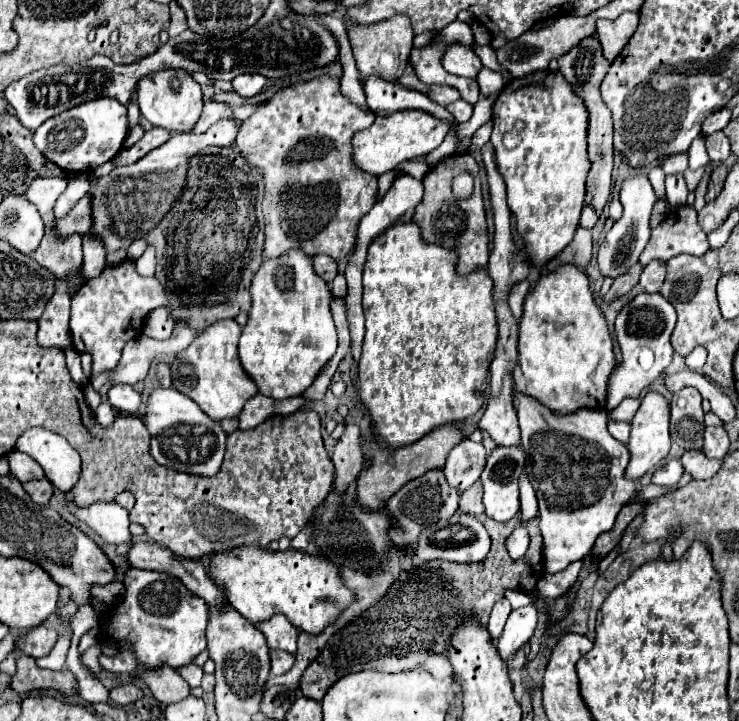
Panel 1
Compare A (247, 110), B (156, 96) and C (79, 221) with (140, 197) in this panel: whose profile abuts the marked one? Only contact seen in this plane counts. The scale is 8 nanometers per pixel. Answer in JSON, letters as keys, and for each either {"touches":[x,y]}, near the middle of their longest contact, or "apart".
{"A":{"touches":[234,119]},"B":{"touches":[182,132]},"C":{"touches":[91,211]}}

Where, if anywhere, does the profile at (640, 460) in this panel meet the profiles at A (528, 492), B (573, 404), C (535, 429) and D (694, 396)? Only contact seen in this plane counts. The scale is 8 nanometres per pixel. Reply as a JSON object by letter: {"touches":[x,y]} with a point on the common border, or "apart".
{"A":"apart","B":"apart","C":{"touches":[627,465]},"D":{"touches":[669,422]}}

